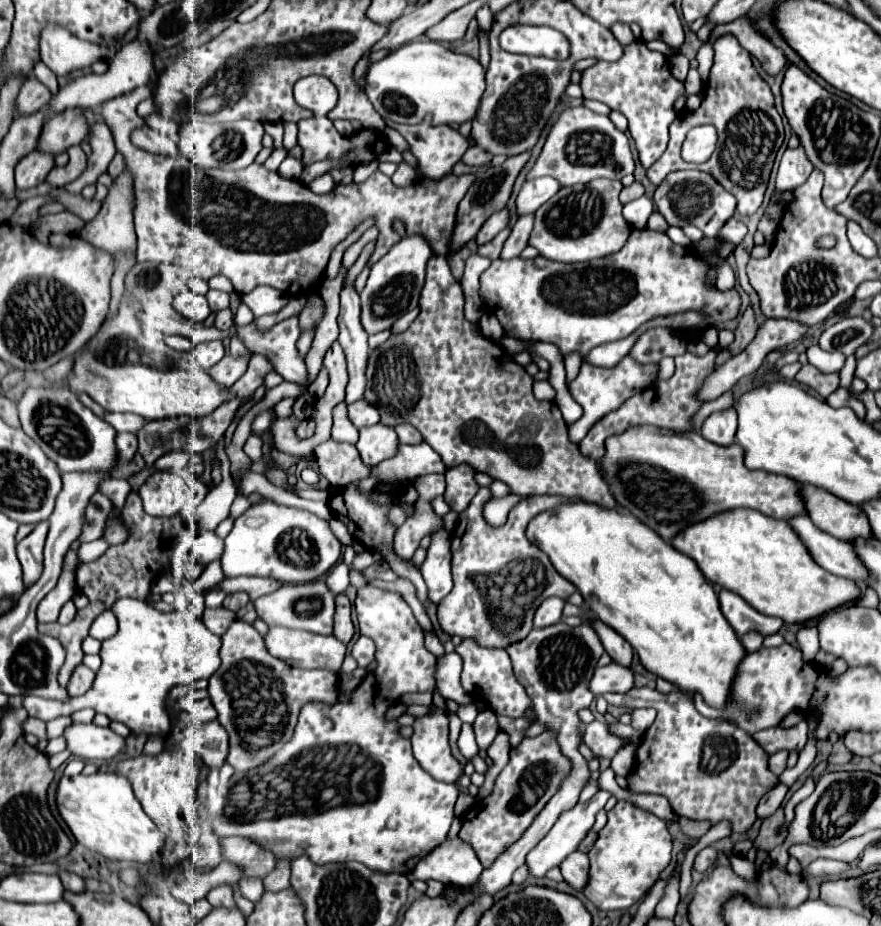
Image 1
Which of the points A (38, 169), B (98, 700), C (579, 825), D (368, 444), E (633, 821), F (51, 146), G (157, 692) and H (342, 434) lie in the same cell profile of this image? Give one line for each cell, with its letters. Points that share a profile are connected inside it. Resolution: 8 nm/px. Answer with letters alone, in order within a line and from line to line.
A
B G
C
D
E
F
H

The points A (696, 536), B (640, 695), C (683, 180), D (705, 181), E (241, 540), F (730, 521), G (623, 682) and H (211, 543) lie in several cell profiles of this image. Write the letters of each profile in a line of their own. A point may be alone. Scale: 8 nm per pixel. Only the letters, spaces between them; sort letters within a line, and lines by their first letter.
A F
B
C D
E
G
H

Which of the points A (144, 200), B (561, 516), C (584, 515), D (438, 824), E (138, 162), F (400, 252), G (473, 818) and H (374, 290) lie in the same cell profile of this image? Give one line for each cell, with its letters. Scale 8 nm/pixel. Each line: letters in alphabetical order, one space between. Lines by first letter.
A E
B C
D
F H
G

